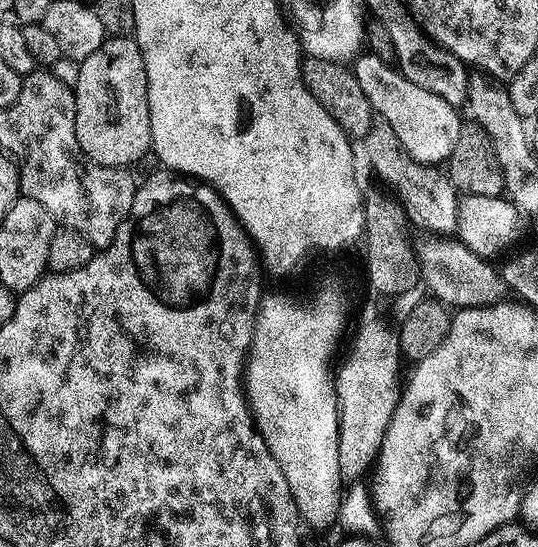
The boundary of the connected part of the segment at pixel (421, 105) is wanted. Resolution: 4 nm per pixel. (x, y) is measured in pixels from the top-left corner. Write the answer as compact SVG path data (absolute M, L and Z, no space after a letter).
M366 52L366 62L356 58L352 69L370 106L396 132L402 147L415 160L437 166L449 161L460 138L463 123L457 107L448 104L443 97L428 92L426 88L413 84L397 67L382 60L374 62L371 52Z

